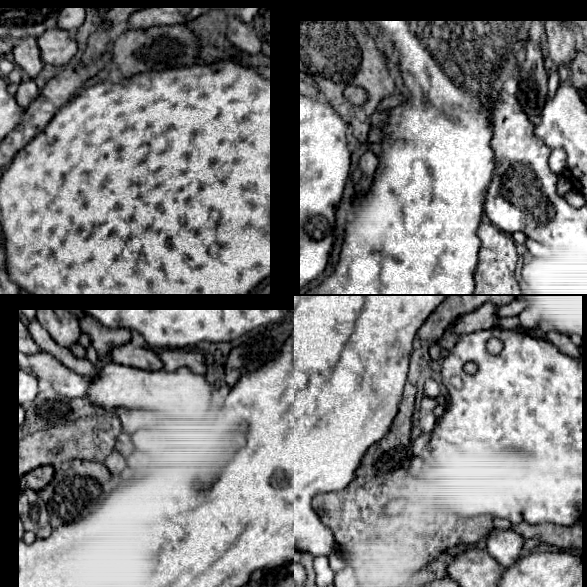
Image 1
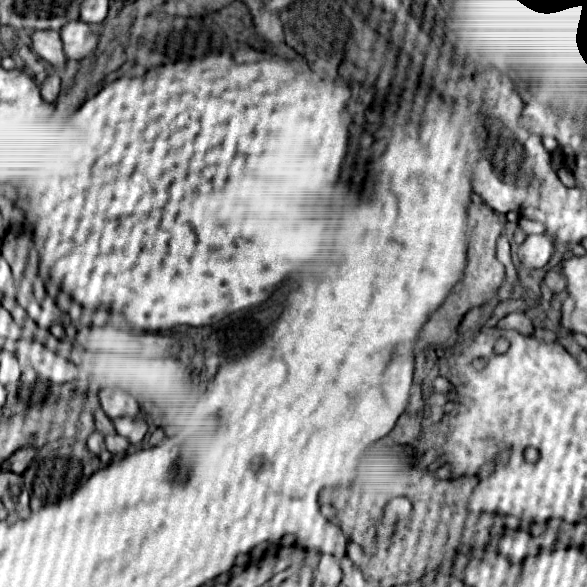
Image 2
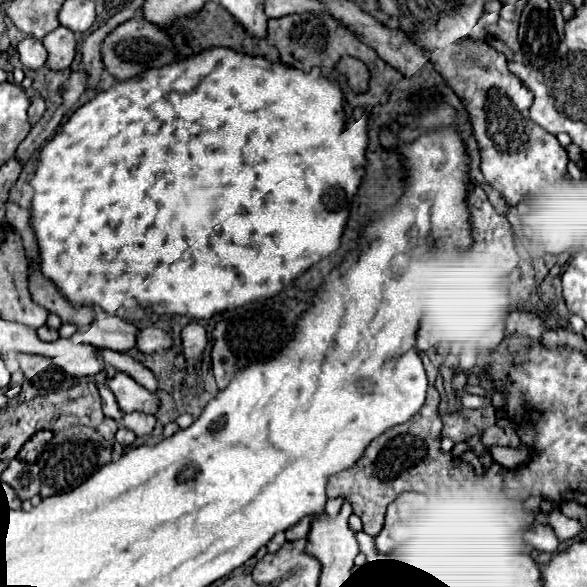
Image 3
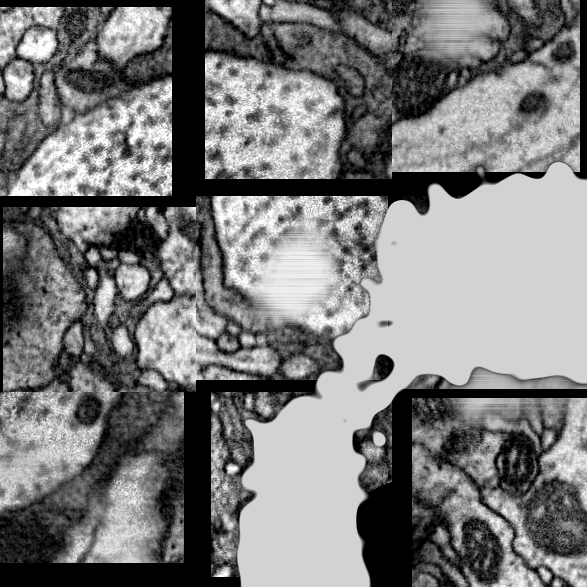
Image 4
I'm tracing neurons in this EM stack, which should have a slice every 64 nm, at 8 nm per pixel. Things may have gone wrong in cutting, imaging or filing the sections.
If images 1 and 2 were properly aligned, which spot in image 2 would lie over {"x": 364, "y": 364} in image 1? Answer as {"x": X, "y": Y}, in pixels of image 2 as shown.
{"x": 370, "y": 362}

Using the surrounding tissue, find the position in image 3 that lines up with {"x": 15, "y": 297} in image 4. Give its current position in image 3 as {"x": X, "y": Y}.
{"x": 443, "y": 248}

